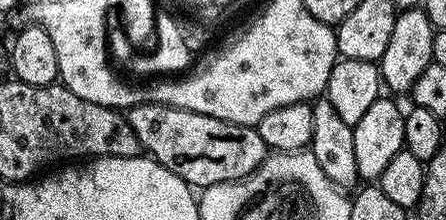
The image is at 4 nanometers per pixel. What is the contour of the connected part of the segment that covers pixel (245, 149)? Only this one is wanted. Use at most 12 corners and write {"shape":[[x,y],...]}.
{"shape":[[149,100],[141,150],[193,187],[241,181],[270,152],[253,126]]}

